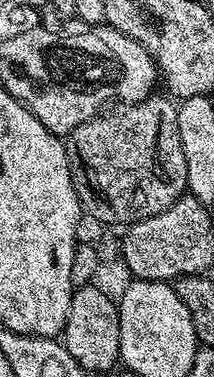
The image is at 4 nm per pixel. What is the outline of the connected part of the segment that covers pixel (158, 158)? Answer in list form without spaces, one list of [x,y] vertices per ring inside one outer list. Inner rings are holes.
[[[153,93],[137,103],[98,114],[66,136],[74,189],[80,198],[81,208],[87,214],[89,211],[100,223],[131,225],[170,209],[170,205],[174,205],[174,201],[187,192],[186,153],[182,153],[182,137],[178,137],[176,109],[177,104],[171,98]]]

